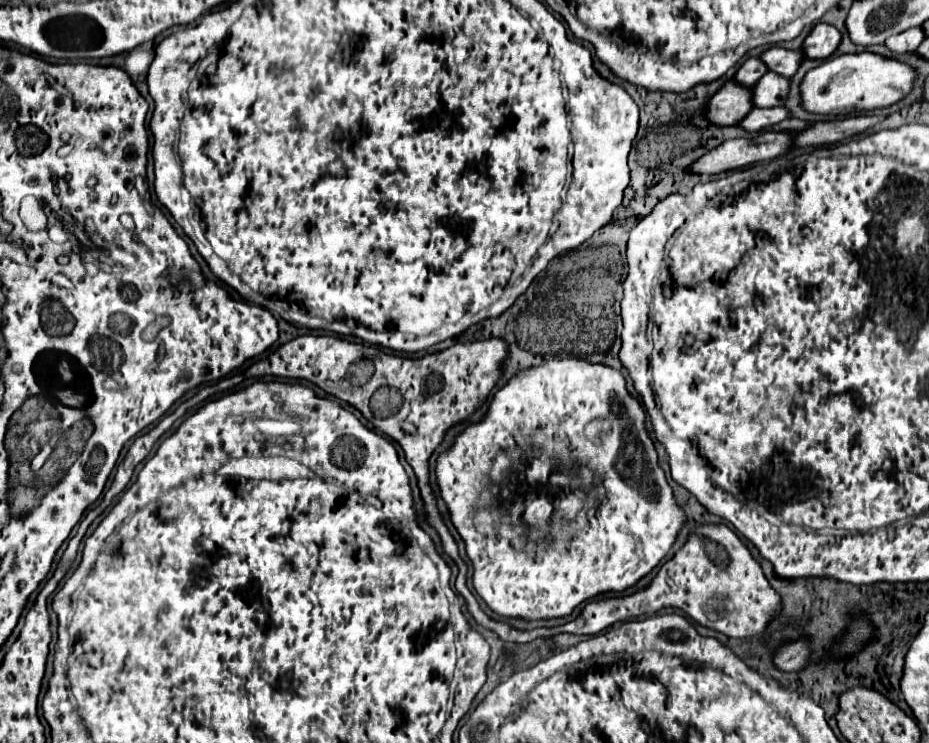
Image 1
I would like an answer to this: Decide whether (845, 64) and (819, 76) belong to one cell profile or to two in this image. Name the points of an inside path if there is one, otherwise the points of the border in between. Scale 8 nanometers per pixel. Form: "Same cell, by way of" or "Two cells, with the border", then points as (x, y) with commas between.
Same cell, by way of (831, 64)

